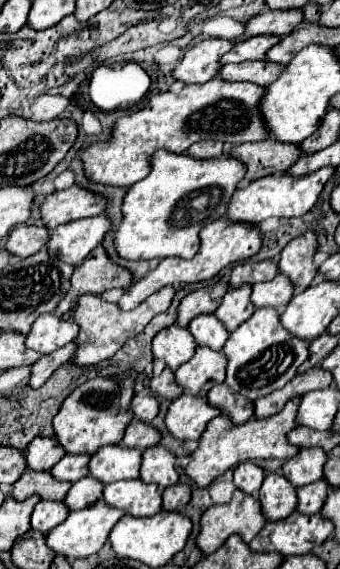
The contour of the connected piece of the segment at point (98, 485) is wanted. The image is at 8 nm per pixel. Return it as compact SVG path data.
M85 476L71 486L71 490L65 496L65 504L71 510L83 510L101 498L101 490L103 482L97 482L97 478L93 476Z

